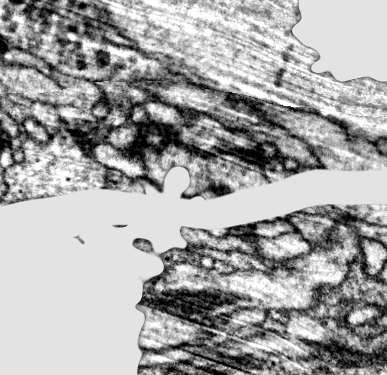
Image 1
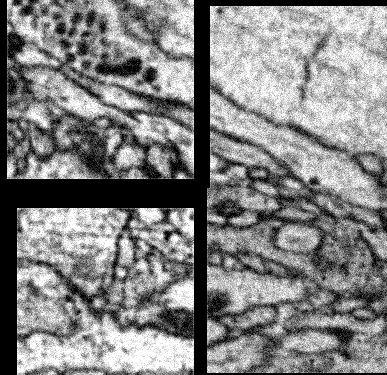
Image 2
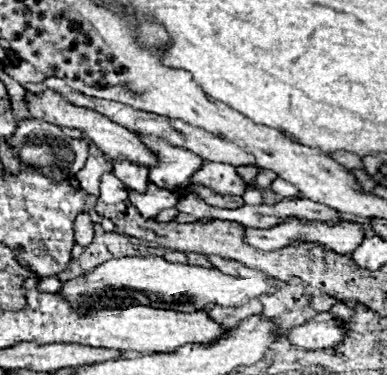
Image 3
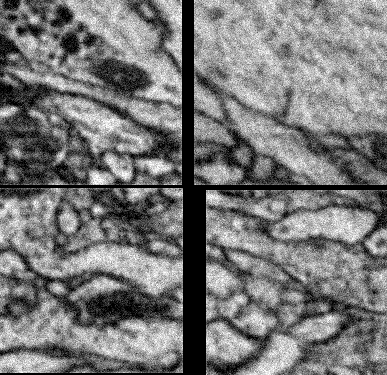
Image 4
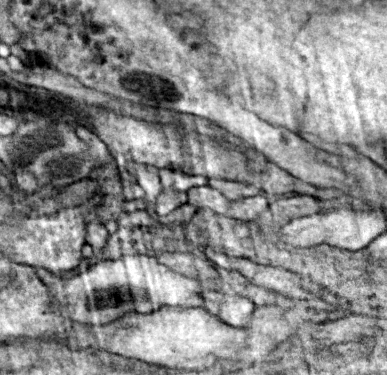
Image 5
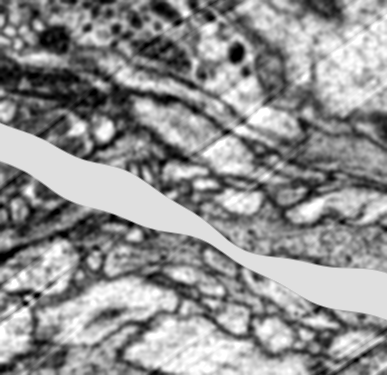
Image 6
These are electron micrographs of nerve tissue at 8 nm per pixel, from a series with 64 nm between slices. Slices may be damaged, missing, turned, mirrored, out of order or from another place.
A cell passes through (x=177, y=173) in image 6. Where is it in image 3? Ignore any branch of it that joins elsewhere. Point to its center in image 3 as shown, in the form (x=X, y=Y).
(x=177, y=165)

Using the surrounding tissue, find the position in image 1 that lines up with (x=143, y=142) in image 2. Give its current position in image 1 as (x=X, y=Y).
(x=138, y=126)

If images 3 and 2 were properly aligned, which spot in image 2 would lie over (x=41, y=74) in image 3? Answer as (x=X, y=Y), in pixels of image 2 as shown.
(x=46, y=58)

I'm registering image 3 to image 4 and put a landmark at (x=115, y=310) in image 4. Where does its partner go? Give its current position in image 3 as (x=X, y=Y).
(x=98, y=305)

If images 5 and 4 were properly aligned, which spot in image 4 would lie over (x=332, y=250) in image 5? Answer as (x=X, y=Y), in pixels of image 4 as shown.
(x=329, y=243)

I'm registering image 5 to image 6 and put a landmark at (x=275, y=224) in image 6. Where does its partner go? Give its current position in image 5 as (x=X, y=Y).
(x=272, y=233)

